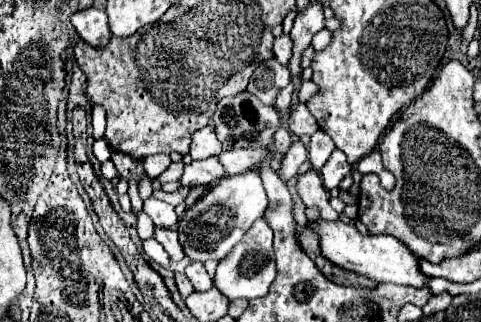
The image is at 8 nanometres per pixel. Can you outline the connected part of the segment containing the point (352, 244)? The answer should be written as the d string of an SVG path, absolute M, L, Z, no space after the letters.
M320 219L318 223L312 223L312 229L320 237L322 255L336 263L338 267L344 267L358 275L366 275L378 283L394 283L404 287L410 285L416 289L422 289L430 281L428 275L420 273L420 259L392 235L360 235L354 223L342 223L340 219L338 221Z

